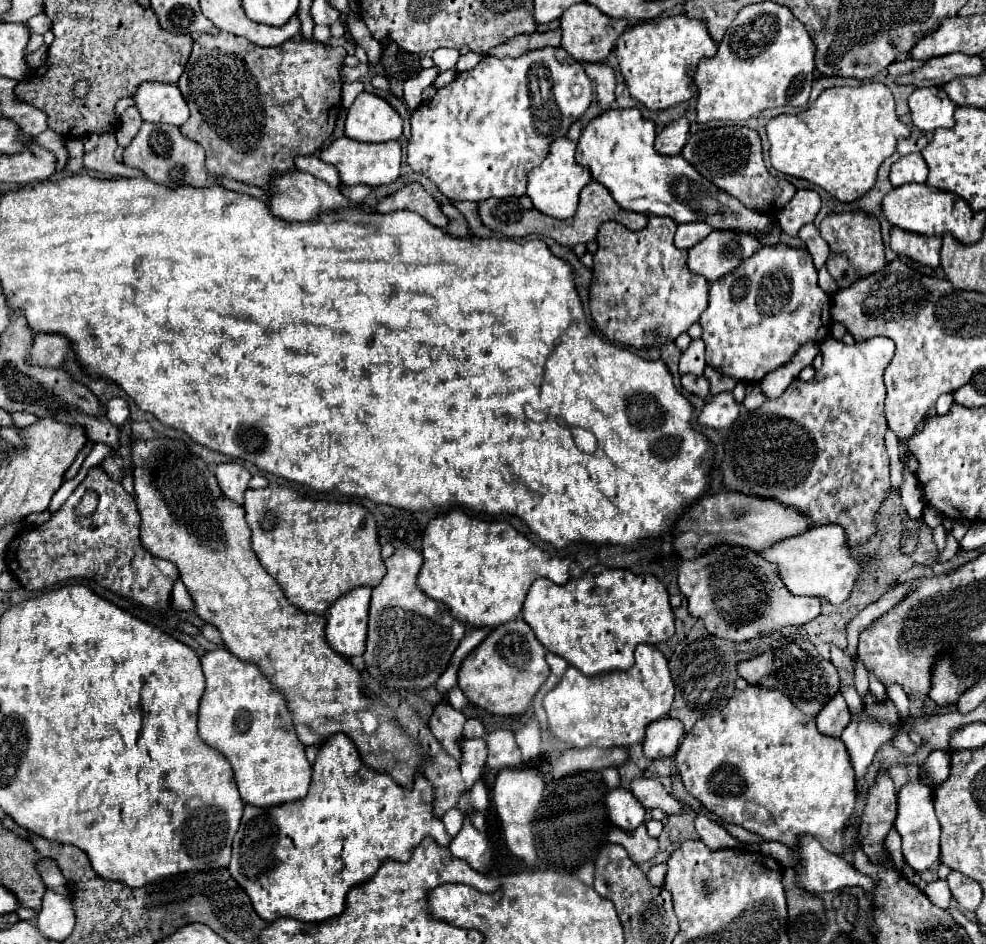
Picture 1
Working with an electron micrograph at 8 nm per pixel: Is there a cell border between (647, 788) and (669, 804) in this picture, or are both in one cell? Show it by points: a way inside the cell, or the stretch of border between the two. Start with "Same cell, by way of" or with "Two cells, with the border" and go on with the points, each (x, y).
Same cell, by way of (657, 799)

